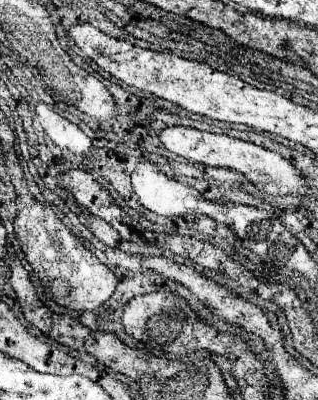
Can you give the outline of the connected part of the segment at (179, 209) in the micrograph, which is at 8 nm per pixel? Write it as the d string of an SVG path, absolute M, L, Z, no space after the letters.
M141 161L135 171L131 173L131 181L133 181L133 189L135 189L135 195L139 197L139 203L157 213L157 215L163 215L163 217L169 217L169 215L209 215L217 221L221 221L221 203L215 203L215 201L209 201L203 197L203 193L199 193L195 187L191 185L185 185L185 183L179 183L175 181L173 177L167 177L159 165L151 163L151 161Z

